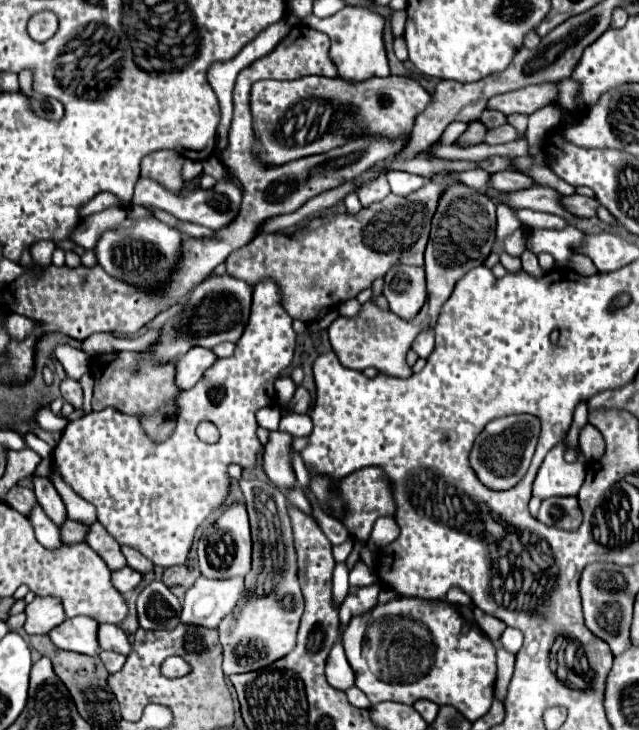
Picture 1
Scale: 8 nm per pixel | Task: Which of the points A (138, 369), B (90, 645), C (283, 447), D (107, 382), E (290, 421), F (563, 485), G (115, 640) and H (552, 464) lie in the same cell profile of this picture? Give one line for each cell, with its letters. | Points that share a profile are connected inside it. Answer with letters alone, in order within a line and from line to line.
A D
B
C
E
F H
G

